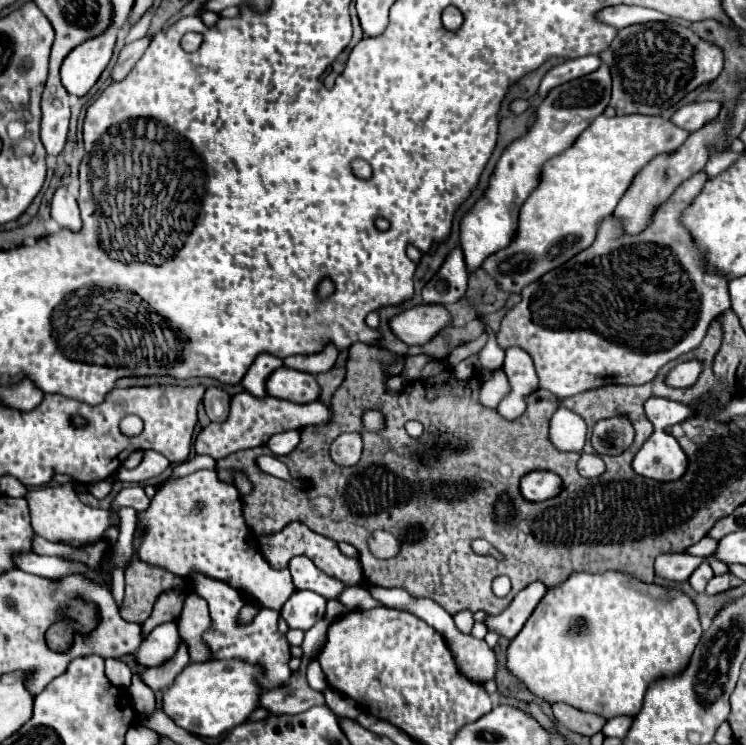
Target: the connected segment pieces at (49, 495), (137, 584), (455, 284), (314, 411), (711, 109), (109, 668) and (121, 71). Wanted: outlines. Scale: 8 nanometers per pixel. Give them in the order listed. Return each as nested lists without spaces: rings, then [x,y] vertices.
[[[70,482],[60,486],[42,486],[38,490],[34,488],[26,494],[26,500],[30,506],[34,532],[46,540],[64,542],[64,544],[90,544],[94,540],[100,540],[102,532],[110,524],[118,524],[118,516],[112,516],[106,510],[90,508],[82,504],[74,492],[74,484]]]
[[[138,562],[130,572],[126,572],[126,596],[120,608],[120,616],[128,622],[142,624],[154,606],[154,600],[174,586],[188,586],[186,578],[174,576],[162,568]]]
[[[456,246],[446,256],[440,270],[430,278],[430,282],[422,290],[424,302],[432,304],[450,304],[464,296],[468,280],[468,268],[464,262],[462,250]]]
[[[240,392],[232,396],[230,402],[230,414],[224,422],[210,422],[194,442],[196,454],[208,454],[216,460],[238,452],[246,448],[256,448],[262,446],[270,440],[270,436],[286,432],[286,430],[300,430],[310,424],[318,424],[330,418],[330,412],[324,404],[320,402],[308,402],[308,404],[294,404],[290,400],[280,400],[274,396],[264,396],[256,398],[250,392]]]
[[[700,102],[700,104],[686,104],[678,108],[672,116],[670,122],[674,122],[678,128],[684,128],[688,132],[694,132],[702,128],[706,120],[716,118],[720,112],[720,102]]]
[[[106,659],[105,674],[110,682],[112,682],[115,686],[127,689],[131,685],[132,672],[128,665],[120,659]]]
[[[142,36],[140,40],[134,40],[134,42],[130,42],[130,44],[126,44],[124,48],[122,48],[122,52],[120,52],[120,56],[118,56],[118,60],[116,60],[116,66],[114,66],[114,70],[112,70],[112,78],[118,82],[118,80],[122,80],[132,68],[134,68],[134,64],[140,60],[140,56],[144,54],[144,50],[148,48],[148,44],[150,44],[150,40],[152,40],[152,36]]]

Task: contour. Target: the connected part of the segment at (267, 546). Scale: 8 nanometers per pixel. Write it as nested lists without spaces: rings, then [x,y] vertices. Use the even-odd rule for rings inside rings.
[[[290,522],[288,526],[284,526],[280,532],[274,532],[274,534],[262,534],[258,538],[260,542],[260,548],[262,548],[262,556],[264,560],[268,560],[268,564],[276,570],[282,570],[282,568],[288,568],[288,562],[294,558],[294,556],[306,556],[314,562],[316,568],[320,568],[322,572],[346,582],[346,584],[358,584],[358,580],[362,580],[362,568],[360,564],[354,564],[354,560],[346,558],[340,554],[338,550],[338,544],[326,536],[320,536],[316,534],[314,530],[310,530],[304,522]]]

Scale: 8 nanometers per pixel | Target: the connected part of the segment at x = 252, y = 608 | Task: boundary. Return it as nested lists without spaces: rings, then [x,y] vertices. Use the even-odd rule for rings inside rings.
[[[246,604],[246,606],[240,610],[240,614],[238,614],[238,622],[240,622],[240,624],[248,624],[248,622],[252,622],[252,618],[258,614],[260,608],[262,608],[262,606]]]

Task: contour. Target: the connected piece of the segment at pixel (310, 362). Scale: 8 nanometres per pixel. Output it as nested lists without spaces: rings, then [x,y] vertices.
[[[328,342],[316,354],[310,354],[310,356],[296,354],[290,358],[284,358],[284,366],[300,370],[300,372],[308,372],[308,374],[320,374],[320,372],[330,370],[336,364],[336,358],[338,358],[338,348],[332,342]]]

